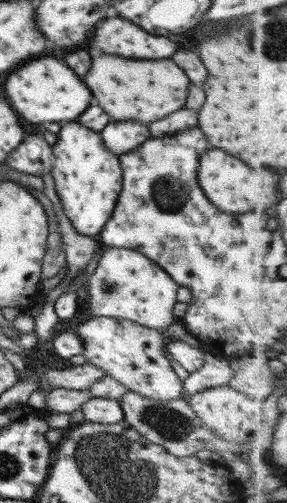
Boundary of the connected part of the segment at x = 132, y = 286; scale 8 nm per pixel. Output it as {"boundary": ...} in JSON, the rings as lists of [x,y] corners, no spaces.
{"boundary":[[[101,248],[94,273],[85,280],[88,282],[88,307],[95,316],[130,320],[159,331],[172,324],[176,283],[141,253],[132,249]]]}

